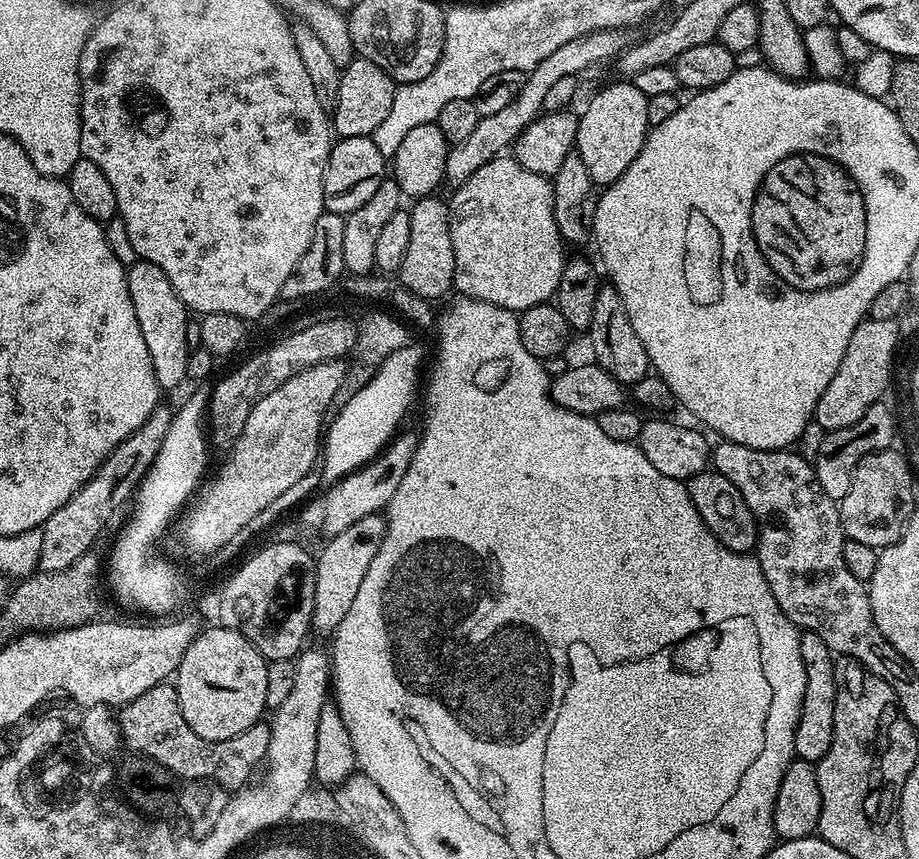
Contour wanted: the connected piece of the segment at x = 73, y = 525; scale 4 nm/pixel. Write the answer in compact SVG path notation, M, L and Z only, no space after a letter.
M158 406L126 438L119 444L112 453L102 462L100 469L86 481L86 483L76 491L66 502L66 506L58 506L54 514L40 529L42 534L42 554L40 555L39 571L57 572L66 570L66 566L74 566L82 554L93 551L96 539L100 536L100 531L104 528L104 523L119 510L120 507L127 505L133 499L136 488L144 477L144 473L150 470L158 450L162 447L162 440L166 437L166 432L170 429L173 416L173 409L170 407Z

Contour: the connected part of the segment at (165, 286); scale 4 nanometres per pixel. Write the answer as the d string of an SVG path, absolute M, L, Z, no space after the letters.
M137 259L135 264L127 265L126 275L130 302L134 302L134 314L138 317L138 330L142 330L146 350L150 350L150 366L154 366L154 378L161 389L176 388L188 380L186 322L190 317L189 310L182 298L178 298L174 286L170 286L170 278L166 278L166 274L162 274L162 270L154 266L154 262Z

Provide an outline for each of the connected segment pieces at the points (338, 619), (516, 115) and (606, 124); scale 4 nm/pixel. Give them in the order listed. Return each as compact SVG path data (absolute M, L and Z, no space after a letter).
M377 514L354 522L354 526L342 530L342 534L327 537L328 545L321 550L320 556L318 552L315 557L313 633L335 634L338 626L342 626L342 618L346 618L358 589L362 587L362 578L366 578L366 570L370 570L370 562L374 562L374 554L378 554L378 546L384 540L385 527L385 517Z
M624 28L594 30L590 34L582 34L582 38L574 38L566 42L566 46L558 46L554 54L542 58L538 66L534 66L526 73L522 90L518 90L518 98L514 98L514 102L510 102L505 109L498 110L498 114L482 116L478 126L474 126L470 138L466 138L466 142L449 147L444 171L447 183L449 185L452 183L452 186L464 184L470 178L470 174L474 174L474 170L486 166L486 162L490 162L496 156L507 153L515 145L522 130L526 130L526 126L530 126L530 122L534 122L536 117L544 112L546 93L561 78L579 77L580 72L594 67L595 64L604 64L607 60L615 61L630 43L630 37L626 33Z
M632 82L620 83L624 84L606 85L579 113L575 151L586 162L586 170L590 170L590 178L598 186L612 184L626 174L626 166L638 158L638 150L642 150L650 131L646 118L648 97Z

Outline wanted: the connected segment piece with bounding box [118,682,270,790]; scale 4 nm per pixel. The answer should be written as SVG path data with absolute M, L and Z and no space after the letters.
M171 683L155 684L146 694L138 694L118 712L118 720L124 723L126 741L136 750L150 752L165 764L172 765L187 776L212 775L223 781L229 790L239 790L253 779L256 767L265 763L270 746L270 727L261 722L250 726L246 738L235 740L203 740L190 730L186 718L182 718L182 706L178 706L178 694Z

